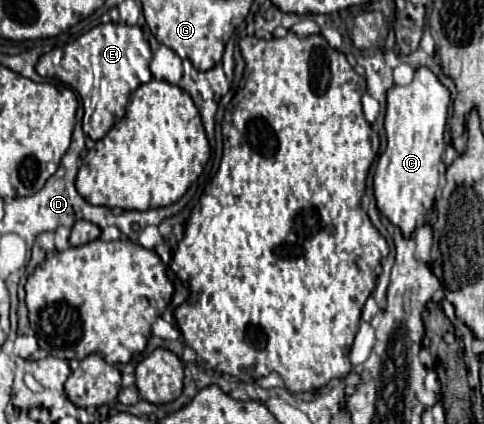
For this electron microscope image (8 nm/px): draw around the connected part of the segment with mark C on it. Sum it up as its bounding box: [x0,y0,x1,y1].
[373,67,449,237]

